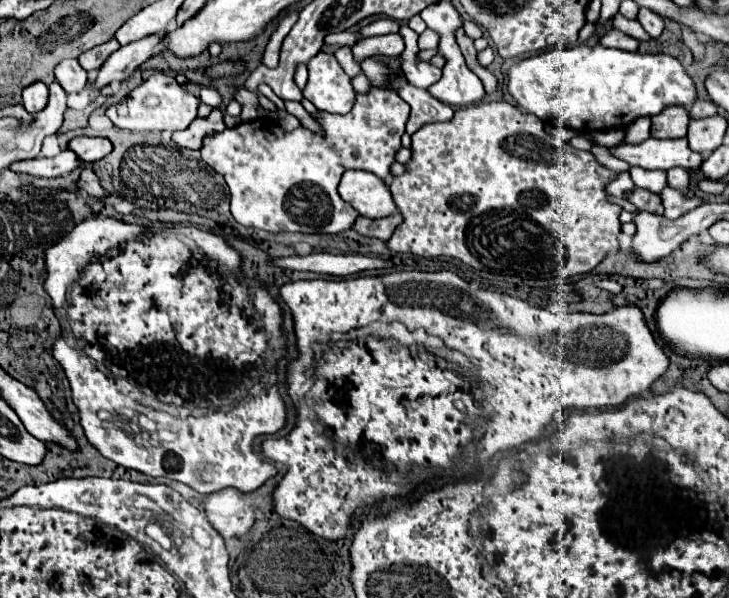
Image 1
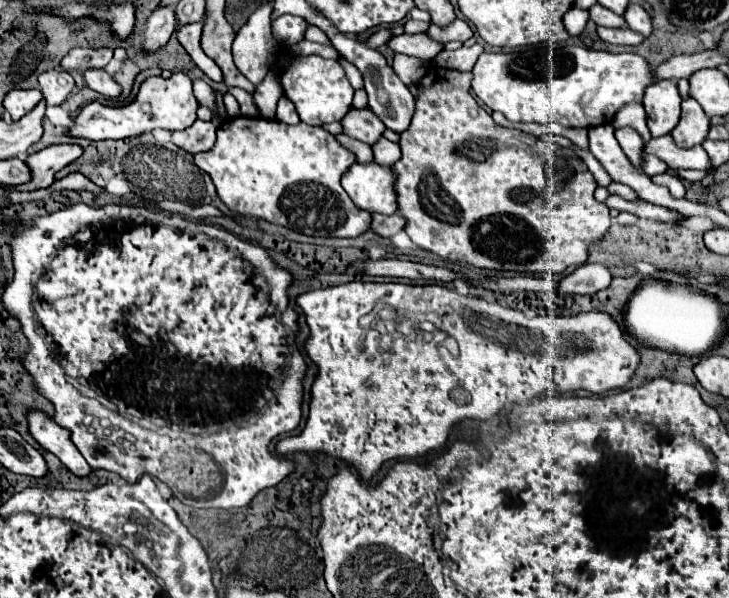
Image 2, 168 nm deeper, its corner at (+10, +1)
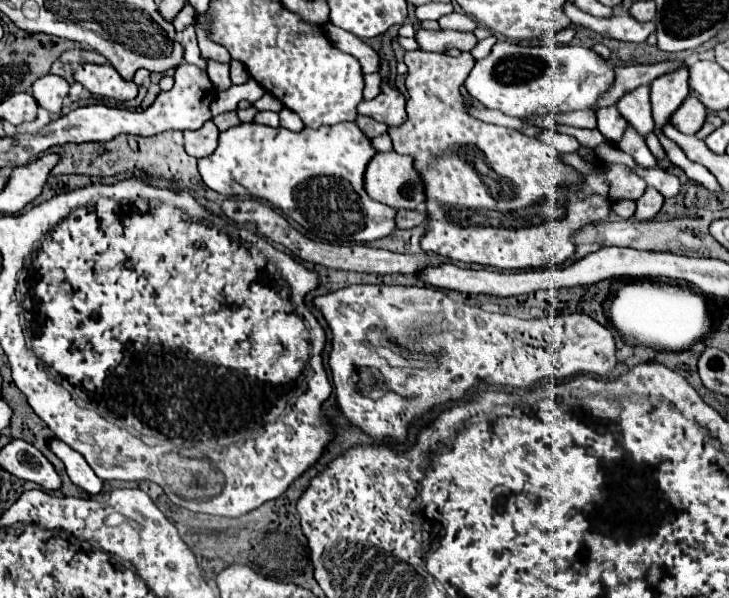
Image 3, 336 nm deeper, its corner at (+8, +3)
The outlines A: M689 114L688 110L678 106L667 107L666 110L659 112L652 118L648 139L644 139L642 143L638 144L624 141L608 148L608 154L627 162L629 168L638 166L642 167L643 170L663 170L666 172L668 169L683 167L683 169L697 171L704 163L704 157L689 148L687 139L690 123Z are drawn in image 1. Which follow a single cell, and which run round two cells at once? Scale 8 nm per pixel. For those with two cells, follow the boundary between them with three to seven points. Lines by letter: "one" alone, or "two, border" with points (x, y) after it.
A: two, border (650, 136), (655, 138), (686, 138)

